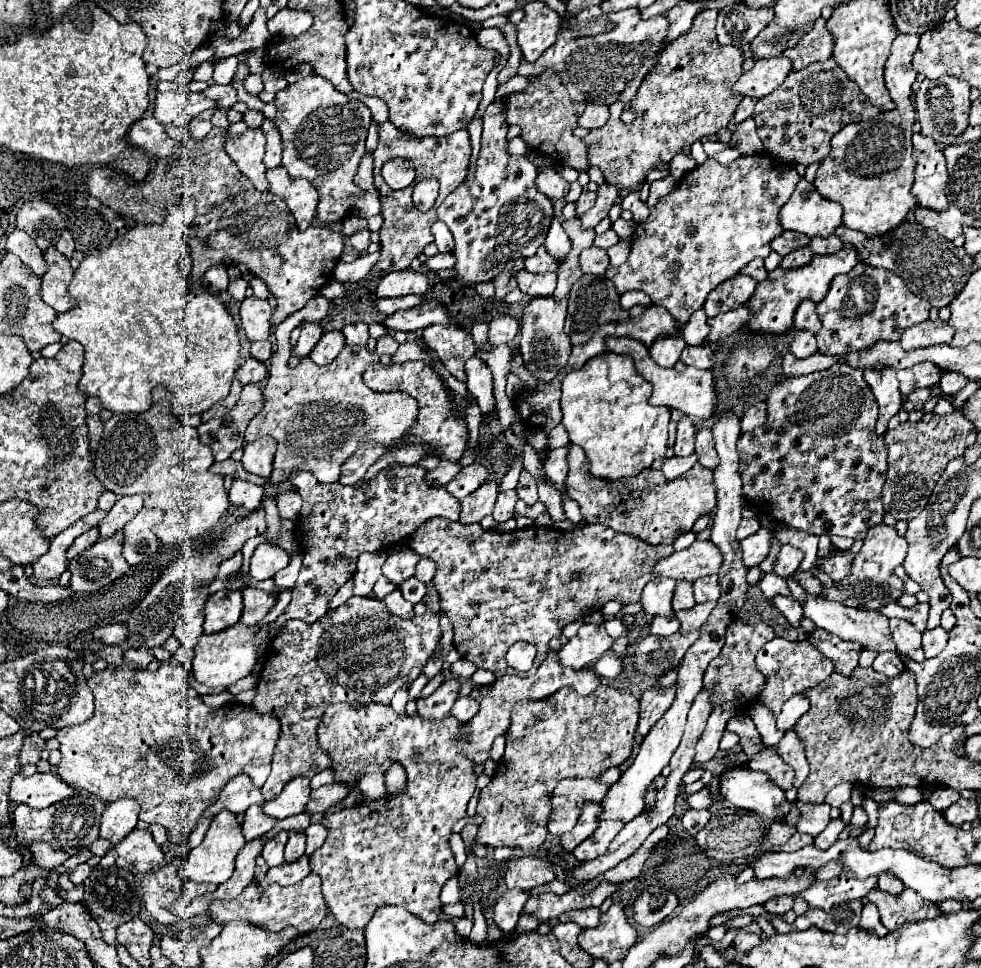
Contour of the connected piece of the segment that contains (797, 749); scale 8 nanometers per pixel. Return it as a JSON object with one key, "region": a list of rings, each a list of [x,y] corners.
{"region":[[[786,730],[784,738],[778,742],[778,750],[780,750],[780,756],[784,756],[784,760],[788,764],[792,764],[792,768],[796,770],[796,788],[804,784],[808,772],[810,772],[810,766],[806,762],[806,756],[804,756],[804,744],[802,740],[794,734],[794,730]]]}

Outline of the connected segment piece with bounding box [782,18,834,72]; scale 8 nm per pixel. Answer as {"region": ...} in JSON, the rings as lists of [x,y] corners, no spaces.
{"region":[[[818,18],[814,28],[800,38],[800,42],[794,48],[784,50],[782,56],[792,60],[792,70],[804,70],[810,64],[826,62],[832,56],[832,36],[826,30],[826,20]]]}

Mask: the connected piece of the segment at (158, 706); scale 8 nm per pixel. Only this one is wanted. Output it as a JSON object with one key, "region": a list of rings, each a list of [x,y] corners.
{"region":[[[174,660],[162,662],[156,672],[130,668],[126,664],[118,670],[106,668],[94,674],[88,686],[96,698],[96,710],[90,720],[58,730],[56,740],[60,742],[62,760],[56,774],[66,784],[100,796],[104,802],[114,802],[124,796],[138,800],[140,820],[164,826],[170,842],[188,842],[200,820],[200,812],[218,798],[218,792],[230,778],[246,774],[256,788],[262,788],[266,782],[280,736],[280,722],[274,716],[262,716],[242,704],[222,708],[206,706],[202,696],[186,682],[182,664]]]}

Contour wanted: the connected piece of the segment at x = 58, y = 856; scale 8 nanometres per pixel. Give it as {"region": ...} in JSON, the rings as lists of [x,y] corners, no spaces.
{"region":[[[34,844],[30,852],[34,854],[34,864],[40,868],[48,868],[48,870],[56,870],[68,860],[66,852],[54,850],[50,844]]]}

